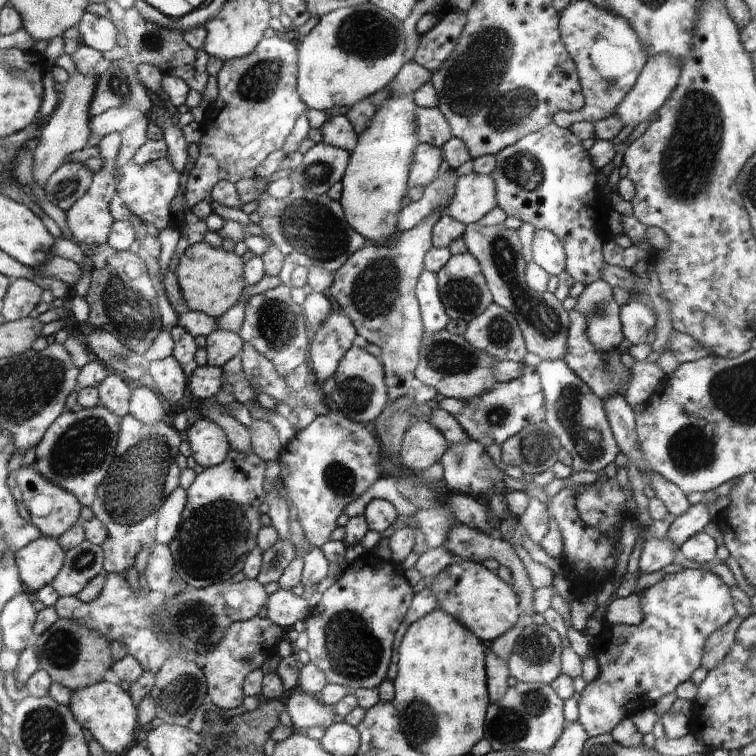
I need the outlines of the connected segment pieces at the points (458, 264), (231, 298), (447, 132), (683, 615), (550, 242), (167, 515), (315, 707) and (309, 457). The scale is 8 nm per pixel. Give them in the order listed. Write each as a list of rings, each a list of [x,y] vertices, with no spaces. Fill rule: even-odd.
[[[468,252],[451,256],[448,263],[437,273],[437,288],[444,311],[452,320],[465,320],[468,323],[482,312],[487,311],[494,302],[482,266]]]
[[[206,242],[190,245],[179,257],[175,274],[189,311],[201,311],[214,319],[222,318],[231,311],[246,288],[244,270],[242,270],[244,260],[235,251],[226,252],[222,247],[212,248]]]
[[[416,106],[415,120],[417,122],[417,139],[419,143],[443,148],[451,140],[451,127],[437,108],[423,108]]]
[[[702,569],[664,576],[644,591],[641,608],[644,619],[638,626],[605,625],[608,642],[598,654],[598,677],[587,684],[578,702],[579,720],[589,737],[611,734],[636,706],[648,706],[662,696],[675,694],[678,684],[691,680],[701,667],[708,636],[737,614],[726,584],[716,574]]]
[[[536,230],[532,242],[533,262],[549,276],[557,277],[566,270],[566,250],[558,237],[548,230]]]
[[[176,488],[176,491],[171,493],[170,498],[159,509],[158,526],[155,528],[154,535],[156,543],[170,545],[178,533],[186,502],[187,492],[182,488]]]
[[[309,693],[292,694],[287,703],[287,711],[292,719],[293,731],[306,732],[315,726],[324,726],[328,729],[333,723],[335,712],[319,702],[318,698]]]
[[[331,408],[324,415],[318,415],[308,426],[296,432],[279,451],[281,467],[280,484],[285,489],[285,498],[298,513],[298,521],[304,531],[304,537],[314,547],[322,547],[330,541],[330,535],[338,527],[337,520],[344,513],[345,507],[358,498],[372,482],[380,476],[380,458],[382,448],[378,448],[378,440],[374,436],[375,426],[362,425],[349,420],[342,413]]]

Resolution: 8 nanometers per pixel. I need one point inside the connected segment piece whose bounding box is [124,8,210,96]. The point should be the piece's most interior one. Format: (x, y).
(148, 43)

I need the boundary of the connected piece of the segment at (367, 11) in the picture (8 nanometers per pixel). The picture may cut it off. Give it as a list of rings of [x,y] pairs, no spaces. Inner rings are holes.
[[[369,2],[350,7],[338,8],[337,10],[320,17],[318,25],[307,36],[305,36],[304,40],[302,40],[302,44],[300,44],[300,48],[298,48],[298,95],[302,102],[304,102],[308,108],[312,109],[325,111],[332,110],[332,108],[335,107],[352,107],[354,104],[360,103],[363,99],[367,99],[372,94],[383,90],[389,83],[395,80],[395,77],[399,75],[403,69],[403,65],[405,64],[405,49],[406,44],[403,22],[394,17],[390,12],[384,11]]]

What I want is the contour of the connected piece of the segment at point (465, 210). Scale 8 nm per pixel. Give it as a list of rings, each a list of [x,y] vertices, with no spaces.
[[[469,173],[458,176],[446,212],[466,226],[484,218],[496,206],[497,186],[491,175]]]

